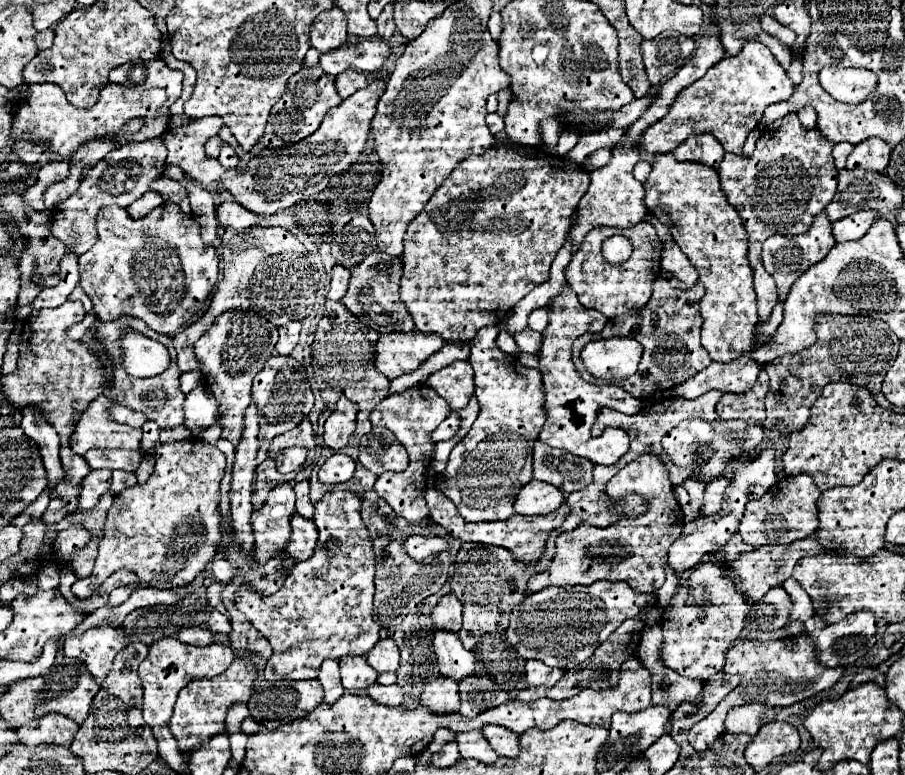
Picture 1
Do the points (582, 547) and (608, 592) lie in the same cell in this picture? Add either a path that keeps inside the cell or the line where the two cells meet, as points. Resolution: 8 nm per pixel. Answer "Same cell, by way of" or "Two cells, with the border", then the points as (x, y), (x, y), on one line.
Two cells, with the border (527, 594), (537, 593), (549, 586), (591, 585), (601, 580), (609, 582), (625, 581), (638, 593), (655, 594)

